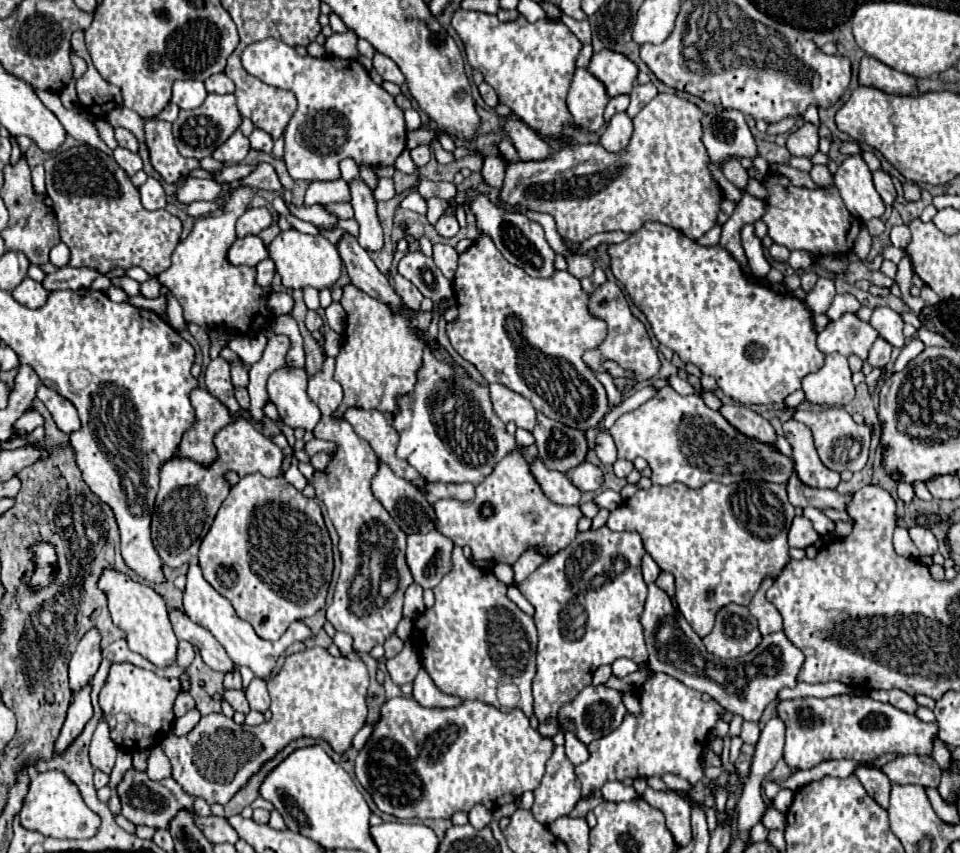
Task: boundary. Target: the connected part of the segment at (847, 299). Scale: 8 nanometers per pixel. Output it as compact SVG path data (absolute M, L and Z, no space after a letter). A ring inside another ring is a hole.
M838 294L826 314L830 316L830 320L838 320L840 316L844 316L848 312L856 312L858 308L860 308L860 302L856 298L852 298L850 294Z

